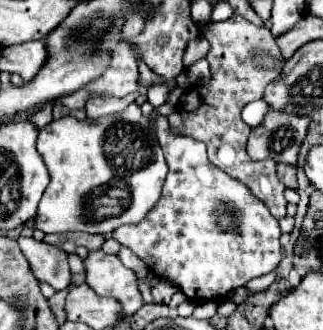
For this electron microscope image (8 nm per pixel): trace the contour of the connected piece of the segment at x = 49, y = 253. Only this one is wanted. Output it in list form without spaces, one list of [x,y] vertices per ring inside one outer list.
[[[23,237],[17,240],[21,252],[25,254],[33,276],[39,282],[51,284],[55,290],[65,290],[71,282],[69,274],[69,254],[53,244],[39,242],[33,237]]]

